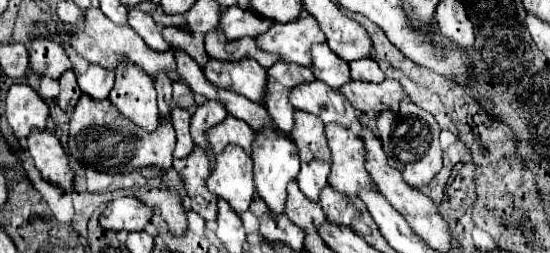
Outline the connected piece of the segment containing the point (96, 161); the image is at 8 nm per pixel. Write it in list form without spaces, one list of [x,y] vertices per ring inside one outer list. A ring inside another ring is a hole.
[[[80,96],[72,118],[70,118],[70,132],[68,132],[68,152],[84,166],[94,168],[98,172],[106,172],[112,176],[126,176],[132,170],[142,166],[158,166],[170,168],[172,166],[172,152],[174,152],[176,136],[172,122],[160,120],[156,132],[148,134],[142,128],[132,126],[130,120],[124,120],[116,108],[108,100],[92,100],[90,96]]]

